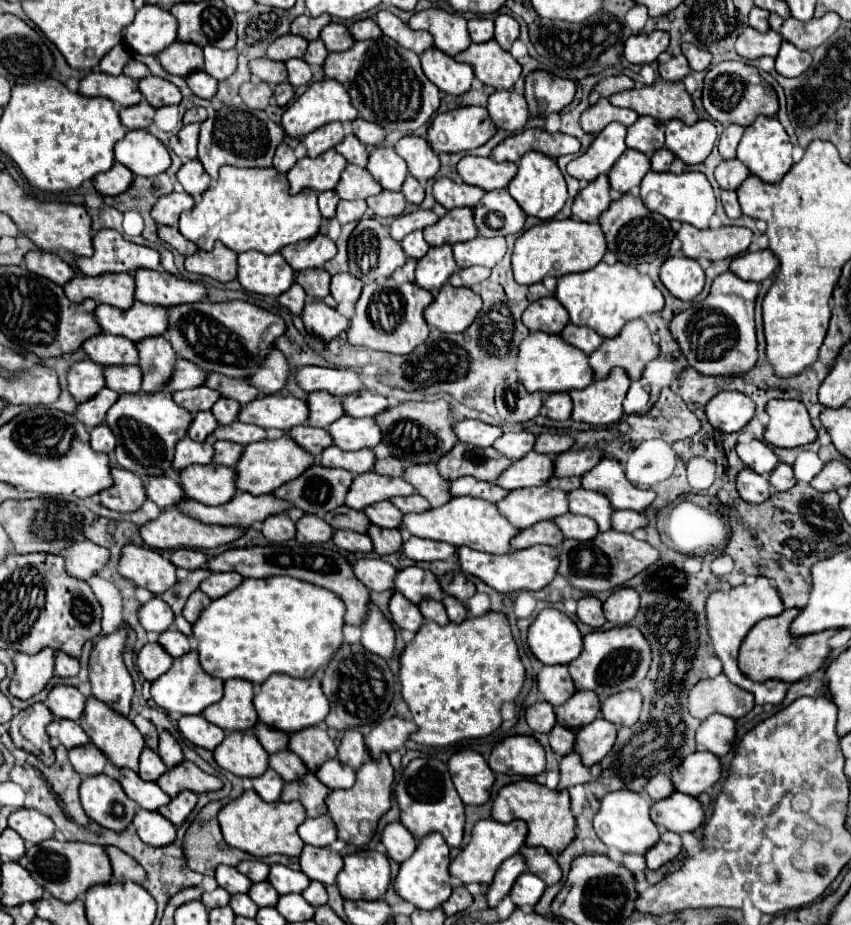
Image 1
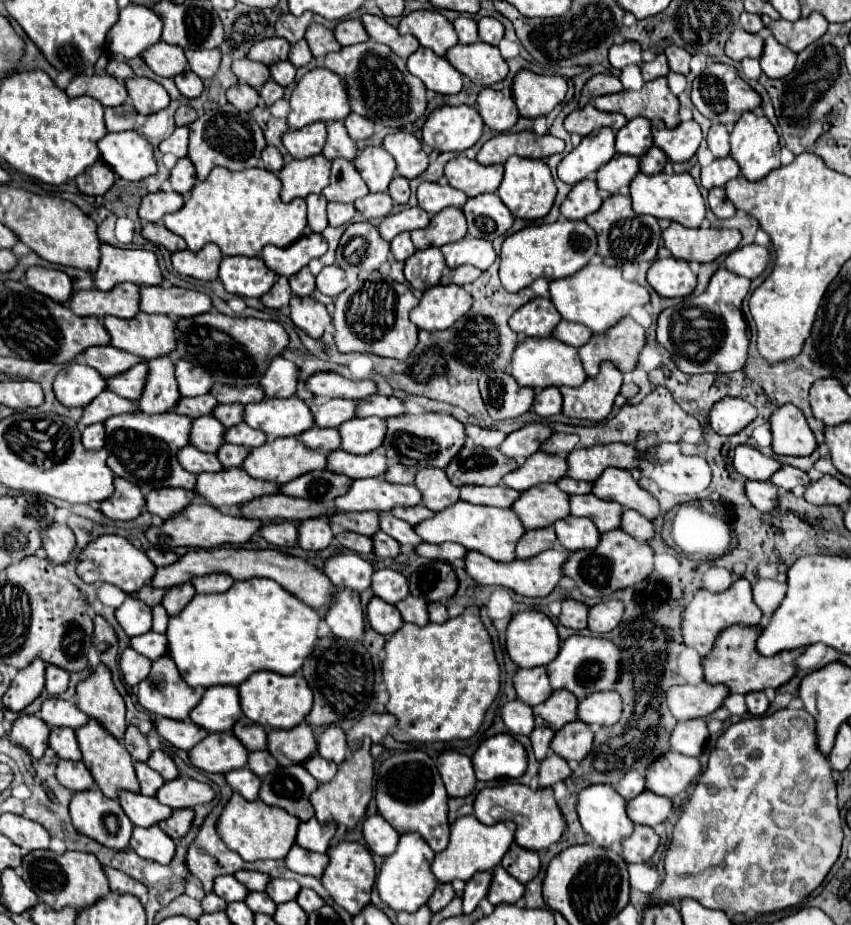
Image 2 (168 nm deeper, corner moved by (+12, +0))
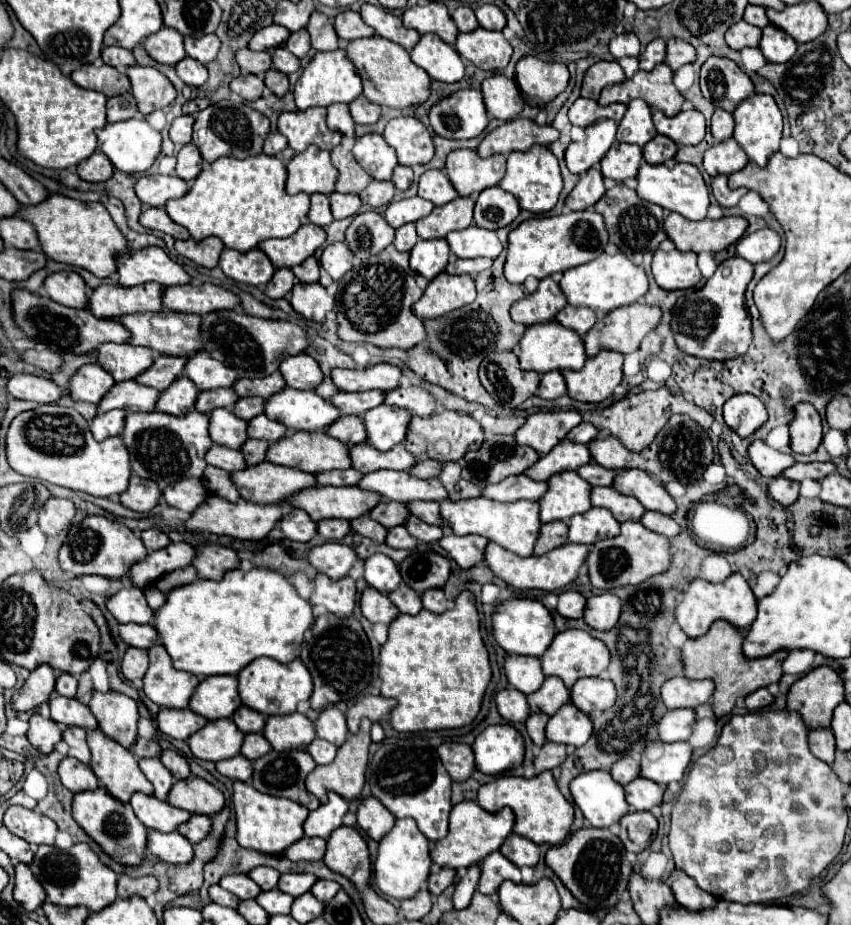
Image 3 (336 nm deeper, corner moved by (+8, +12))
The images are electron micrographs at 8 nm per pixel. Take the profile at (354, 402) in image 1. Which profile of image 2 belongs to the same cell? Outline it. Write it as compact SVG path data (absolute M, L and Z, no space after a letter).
M373 395L367 397L363 401L359 401L357 407L357 415L359 417L381 417L381 419L389 419L389 417L401 417L405 415L405 403L397 397L385 397L385 395Z

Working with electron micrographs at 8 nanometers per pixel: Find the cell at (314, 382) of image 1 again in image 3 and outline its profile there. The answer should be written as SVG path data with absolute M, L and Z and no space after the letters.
M379 363L369 369L331 369L331 379L341 391L367 391L395 389L401 377L401 369L389 363Z

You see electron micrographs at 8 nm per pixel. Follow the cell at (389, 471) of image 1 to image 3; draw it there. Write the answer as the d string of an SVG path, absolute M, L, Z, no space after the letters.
M421 459L421 461L417 461L415 467L409 469L411 475L415 475L415 477L425 477L425 479L437 477L439 471L441 471L441 463L431 461L431 459Z

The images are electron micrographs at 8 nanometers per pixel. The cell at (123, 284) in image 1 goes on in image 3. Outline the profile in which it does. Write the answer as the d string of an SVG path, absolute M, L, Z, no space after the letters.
M145 283L135 287L99 285L89 295L87 309L101 319L117 319L127 313L155 313L161 305L163 287L157 283Z

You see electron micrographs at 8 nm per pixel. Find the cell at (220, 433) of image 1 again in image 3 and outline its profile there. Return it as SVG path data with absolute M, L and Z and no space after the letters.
M263 413L253 417L249 423L247 423L247 435L253 437L253 439L263 439L267 443L275 443L279 441L283 435L285 435L285 427L279 425L277 421L271 421L267 419Z

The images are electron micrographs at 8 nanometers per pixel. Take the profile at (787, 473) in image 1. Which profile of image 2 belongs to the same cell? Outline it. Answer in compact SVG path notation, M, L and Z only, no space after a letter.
M783 465L773 477L771 477L771 483L785 489L785 491L791 491L793 487L797 485L809 485L811 483L811 477L801 471L801 469L795 469L791 465Z

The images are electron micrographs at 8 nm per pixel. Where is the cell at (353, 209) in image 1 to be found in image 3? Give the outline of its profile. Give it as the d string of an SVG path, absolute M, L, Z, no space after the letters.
M331 193L329 195L331 201L331 211L335 219L345 219L345 217L353 217L359 211L359 197L355 193Z

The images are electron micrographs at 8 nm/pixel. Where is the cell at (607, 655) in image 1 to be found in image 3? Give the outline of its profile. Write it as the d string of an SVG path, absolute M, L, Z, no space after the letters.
M583 629L561 631L553 639L553 643L545 651L545 655L541 657L543 673L545 675L557 675L557 677L561 677L567 687L573 687L573 683L579 681L581 677L599 677L609 667L609 663L611 663L611 653L609 653L607 645L603 641L591 637Z

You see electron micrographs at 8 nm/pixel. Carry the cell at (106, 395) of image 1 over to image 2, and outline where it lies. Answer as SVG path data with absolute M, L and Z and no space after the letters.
M103 391L97 399L93 399L85 409L83 409L83 417L81 417L81 425L93 425L99 421L107 421L113 415L121 415L121 413L133 413L139 411L135 401L123 399L113 391Z

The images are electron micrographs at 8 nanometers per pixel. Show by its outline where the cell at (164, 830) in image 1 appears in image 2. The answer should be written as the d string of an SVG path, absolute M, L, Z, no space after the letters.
M157 825L149 829L135 827L131 837L131 849L139 857L161 865L169 865L175 857L175 841L169 835L165 835Z

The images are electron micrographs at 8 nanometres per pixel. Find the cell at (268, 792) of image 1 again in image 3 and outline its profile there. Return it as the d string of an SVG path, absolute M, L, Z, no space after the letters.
M235 755L231 759L225 759L225 761L219 761L217 763L217 771L229 779L237 779L237 781L251 781L251 775L253 775L253 767L251 767L251 761L241 757L241 755Z

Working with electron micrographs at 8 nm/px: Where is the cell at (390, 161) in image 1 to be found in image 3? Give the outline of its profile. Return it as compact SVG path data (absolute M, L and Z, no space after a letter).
M375 133L357 137L353 145L353 155L365 167L365 171L379 181L389 181L393 169L397 167L395 149L387 145L381 135Z

